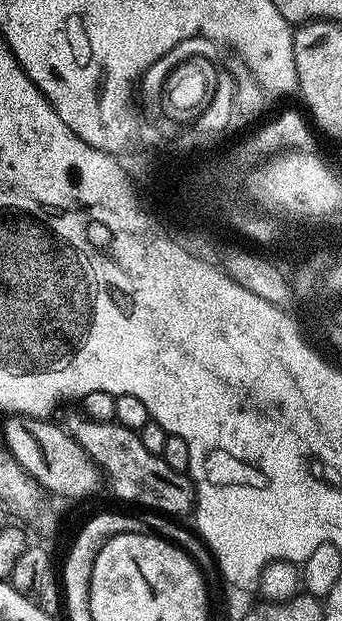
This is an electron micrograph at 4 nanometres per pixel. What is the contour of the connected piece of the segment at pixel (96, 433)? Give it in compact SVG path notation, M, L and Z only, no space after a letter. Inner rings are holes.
M80 418L69 424L69 431L99 467L100 473L111 483L111 488L123 500L140 504L143 510L181 518L195 507L195 485L190 475L173 470L163 461L162 455L154 456L145 450L138 431L114 422L103 423Z

